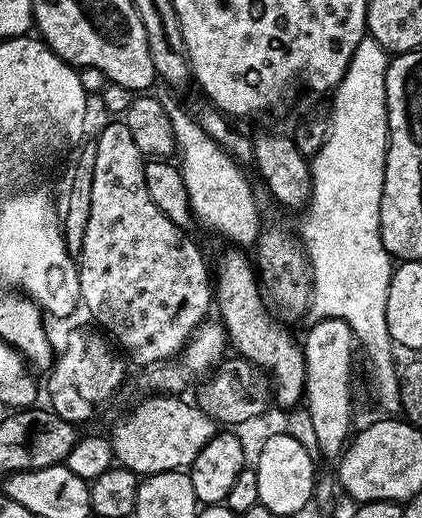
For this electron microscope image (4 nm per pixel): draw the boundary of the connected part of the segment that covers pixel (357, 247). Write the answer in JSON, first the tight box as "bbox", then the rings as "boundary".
{"bbox":[298,37,401,414],"boundary":[[[365,37],[354,48],[350,64],[342,80],[334,87],[336,99],[330,109],[330,129],[326,144],[310,159],[312,168],[312,199],[299,215],[300,232],[298,238],[307,254],[312,269],[311,309],[334,312],[335,317],[346,321],[352,329],[355,341],[368,349],[372,357],[372,390],[386,414],[401,411],[399,390],[399,369],[394,362],[396,345],[386,325],[386,296],[390,292],[390,280],[394,269],[394,259],[382,244],[380,235],[380,205],[382,204],[382,184],[388,155],[388,107],[384,104],[386,72],[390,55],[378,44],[378,40]]]}

